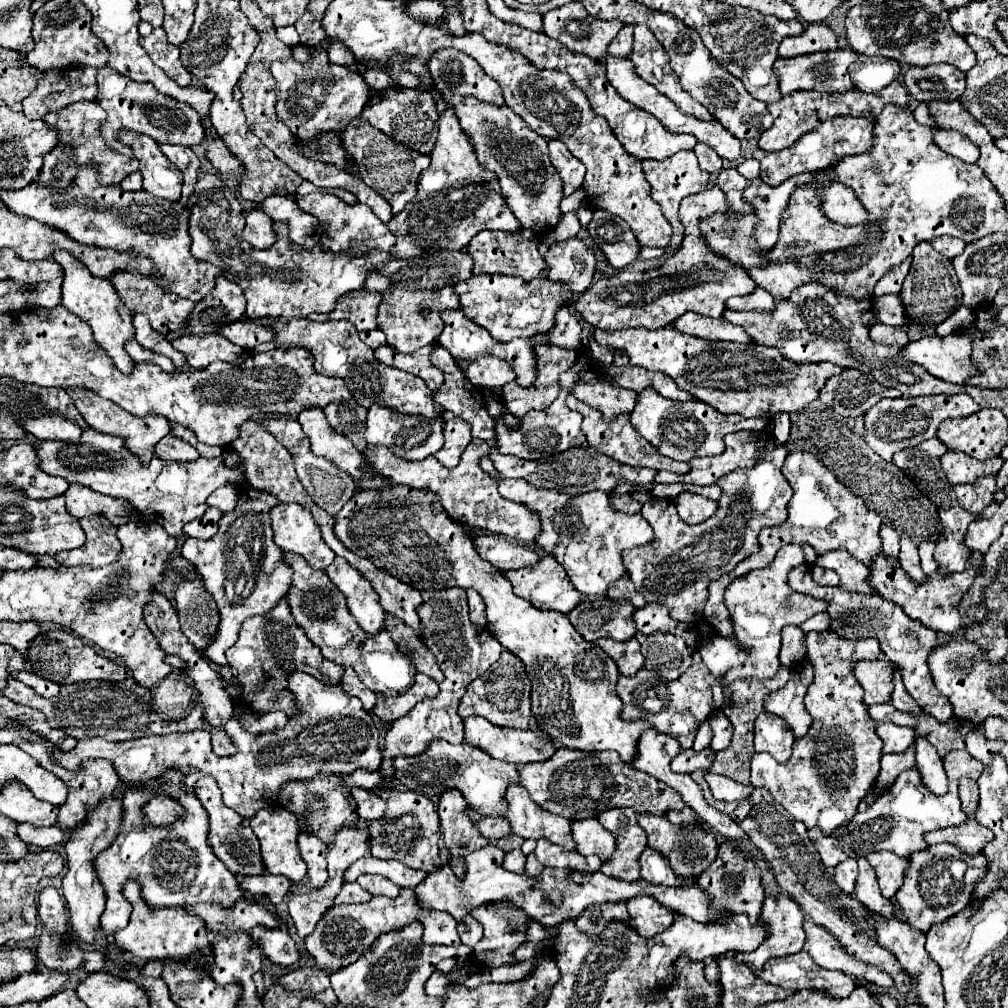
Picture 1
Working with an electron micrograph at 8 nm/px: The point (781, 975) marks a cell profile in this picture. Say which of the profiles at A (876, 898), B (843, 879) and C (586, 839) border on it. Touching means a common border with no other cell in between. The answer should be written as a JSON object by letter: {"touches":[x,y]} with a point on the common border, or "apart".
{"A":"apart","B":"apart","C":"apart"}

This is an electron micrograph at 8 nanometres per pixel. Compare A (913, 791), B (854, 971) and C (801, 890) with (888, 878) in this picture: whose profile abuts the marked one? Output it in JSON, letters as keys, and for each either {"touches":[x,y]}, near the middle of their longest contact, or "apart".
{"A":{"touches":[887,850]},"B":"apart","C":"apart"}

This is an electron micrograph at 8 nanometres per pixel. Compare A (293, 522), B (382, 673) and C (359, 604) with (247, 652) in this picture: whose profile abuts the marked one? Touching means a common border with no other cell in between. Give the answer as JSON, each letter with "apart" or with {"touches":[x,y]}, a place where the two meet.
{"A":"apart","B":{"touches":[308,635]},"C":"apart"}

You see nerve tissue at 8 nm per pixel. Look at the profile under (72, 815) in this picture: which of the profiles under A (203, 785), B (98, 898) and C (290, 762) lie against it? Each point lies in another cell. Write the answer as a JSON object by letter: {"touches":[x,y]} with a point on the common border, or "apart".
{"A":"apart","B":{"touches":[92,808]},"C":{"touches":[102,758]}}

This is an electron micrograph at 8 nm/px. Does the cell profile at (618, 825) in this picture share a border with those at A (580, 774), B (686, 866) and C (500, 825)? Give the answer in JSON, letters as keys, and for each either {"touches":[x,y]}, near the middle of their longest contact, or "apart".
{"A":{"touches":[618,806]},"B":{"touches":[643,829]},"C":"apart"}

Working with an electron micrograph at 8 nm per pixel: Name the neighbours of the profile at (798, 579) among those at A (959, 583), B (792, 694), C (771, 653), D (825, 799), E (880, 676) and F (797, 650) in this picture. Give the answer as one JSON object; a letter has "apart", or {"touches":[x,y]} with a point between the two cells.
{"A":{"touches":[904,612]},"B":"apart","C":{"touches":[803,592]},"D":{"touches":[858,639]},"E":{"touches":[888,661]},"F":"apart"}

